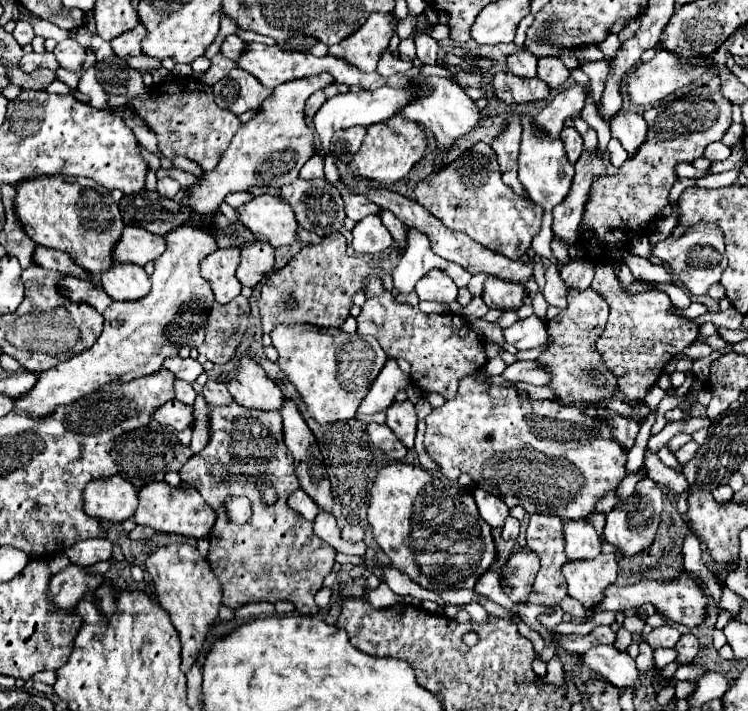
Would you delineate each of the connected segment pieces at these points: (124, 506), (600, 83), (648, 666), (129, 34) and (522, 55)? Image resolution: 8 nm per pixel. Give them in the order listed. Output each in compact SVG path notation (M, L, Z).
M112 475L108 479L90 481L84 491L84 503L86 503L84 505L86 513L92 517L98 517L100 521L126 521L128 517L134 515L138 507L138 489L126 479L122 479L120 475Z
M600 59L600 61L582 61L580 69L590 78L590 95L594 99L594 105L600 107L602 89L605 88L605 83L608 81L608 63L604 59Z
M642 639L640 643L640 655L636 657L636 665L638 665L638 671L642 673L648 673L654 669L654 659L652 659L652 649L648 647L648 643Z
M138 25L132 31L126 31L120 37L112 39L110 45L116 55L134 57L134 55L142 55L142 39L144 37L146 37L146 29L142 25Z
M526 47L516 49L514 53L508 55L506 65L514 75L520 77L534 77L536 75L536 55L532 55L530 51L526 51Z

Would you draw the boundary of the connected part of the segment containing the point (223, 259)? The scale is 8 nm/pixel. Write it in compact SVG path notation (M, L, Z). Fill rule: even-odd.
M216 249L202 261L202 277L212 283L218 303L230 303L240 293L236 267L240 263L240 249Z

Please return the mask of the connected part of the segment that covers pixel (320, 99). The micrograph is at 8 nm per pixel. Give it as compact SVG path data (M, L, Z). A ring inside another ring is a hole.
M312 95L312 97L306 101L306 111L304 111L304 113L306 113L306 119L308 119L308 121L314 117L314 113L318 111L318 107L320 107L324 101L326 101L326 95Z

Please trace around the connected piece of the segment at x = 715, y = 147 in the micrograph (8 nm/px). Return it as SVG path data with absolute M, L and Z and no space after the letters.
M716 141L716 143L710 143L704 151L704 157L710 159L710 161L724 161L728 159L732 153L732 149L728 145L724 145L722 141Z

